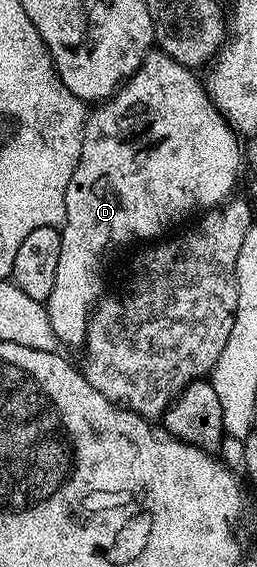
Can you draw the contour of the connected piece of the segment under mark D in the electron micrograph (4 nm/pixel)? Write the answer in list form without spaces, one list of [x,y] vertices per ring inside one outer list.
[[[156,48],[148,53],[142,64],[132,73],[132,77],[121,85],[120,89],[110,98],[95,107],[96,110],[87,115],[84,120],[84,135],[82,136],[82,152],[78,164],[74,168],[74,176],[70,176],[70,184],[66,188],[66,220],[59,227],[62,240],[62,252],[58,256],[58,280],[54,280],[54,292],[50,292],[47,300],[50,324],[54,327],[57,343],[63,346],[83,347],[84,338],[88,335],[88,324],[96,303],[100,301],[104,290],[104,265],[108,262],[108,254],[128,246],[131,242],[143,243],[145,240],[156,240],[167,235],[172,222],[180,222],[183,218],[191,219],[201,212],[215,210],[223,202],[233,197],[236,177],[240,174],[240,142],[235,130],[228,125],[227,118],[221,114],[219,108],[210,100],[205,83],[195,78],[193,71],[187,66],[178,64],[163,50]]]

